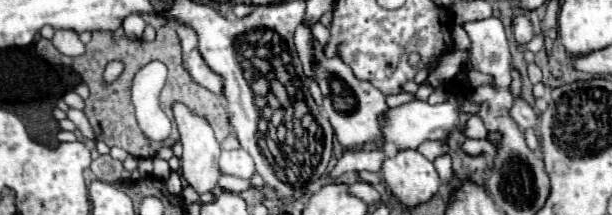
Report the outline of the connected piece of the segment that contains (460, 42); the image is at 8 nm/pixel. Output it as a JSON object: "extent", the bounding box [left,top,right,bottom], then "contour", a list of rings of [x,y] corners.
{"extent":[453,25,471,51],"contour":[[[457,25],[457,27],[453,29],[453,45],[455,45],[455,49],[461,49],[461,51],[467,51],[467,49],[471,47],[471,41],[469,41],[469,37],[467,37],[467,33],[463,31],[461,25]]]}

